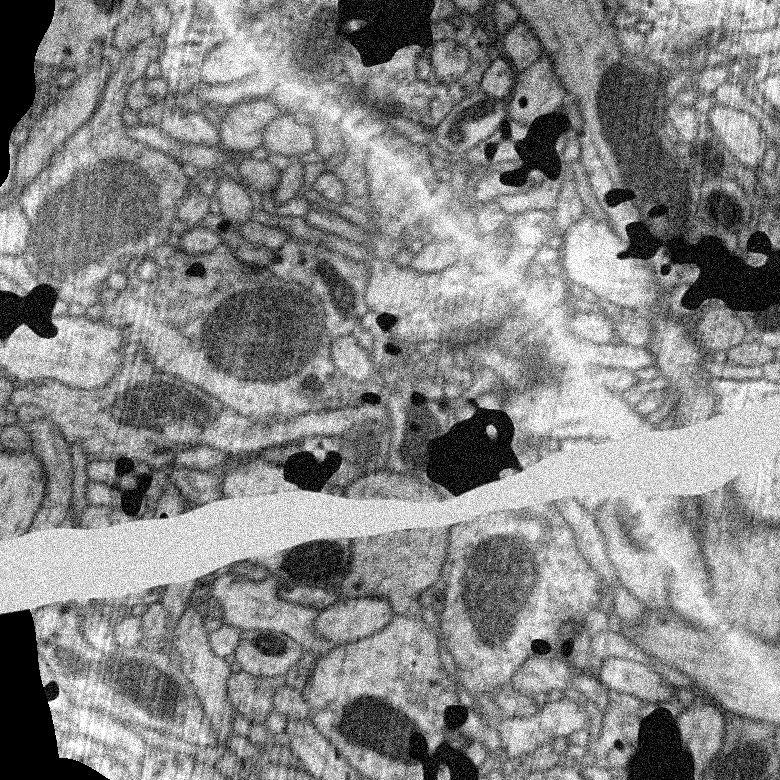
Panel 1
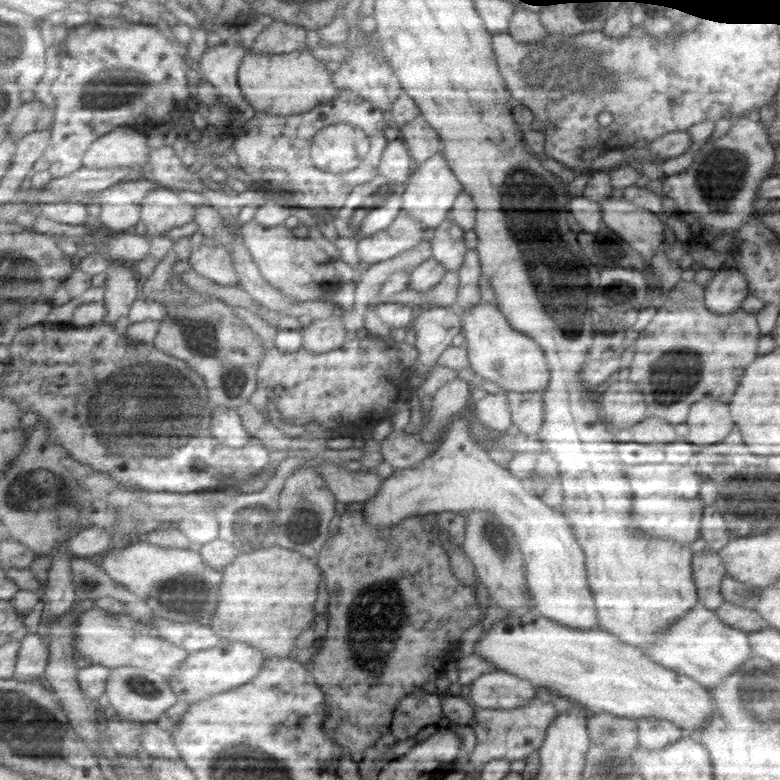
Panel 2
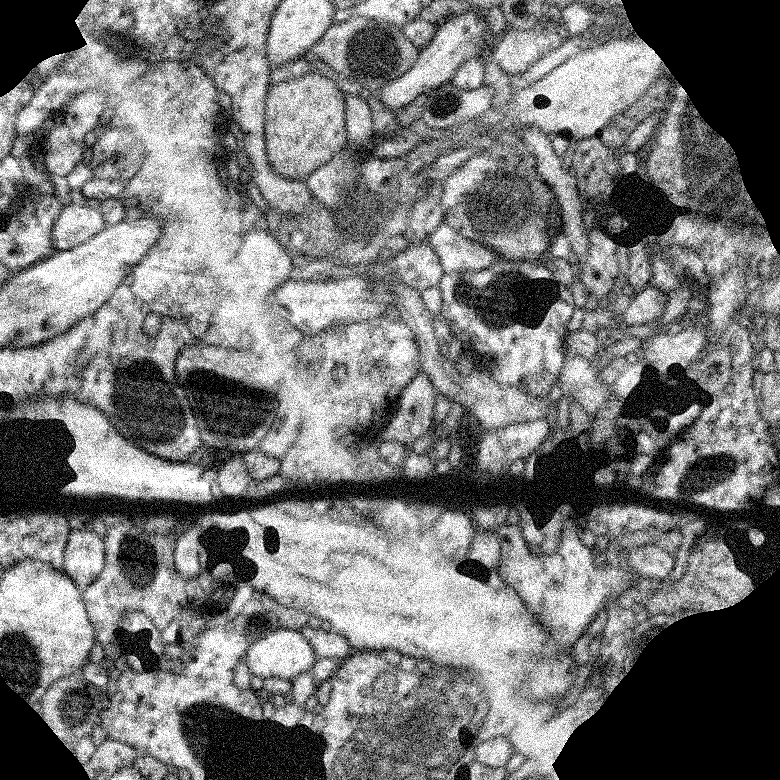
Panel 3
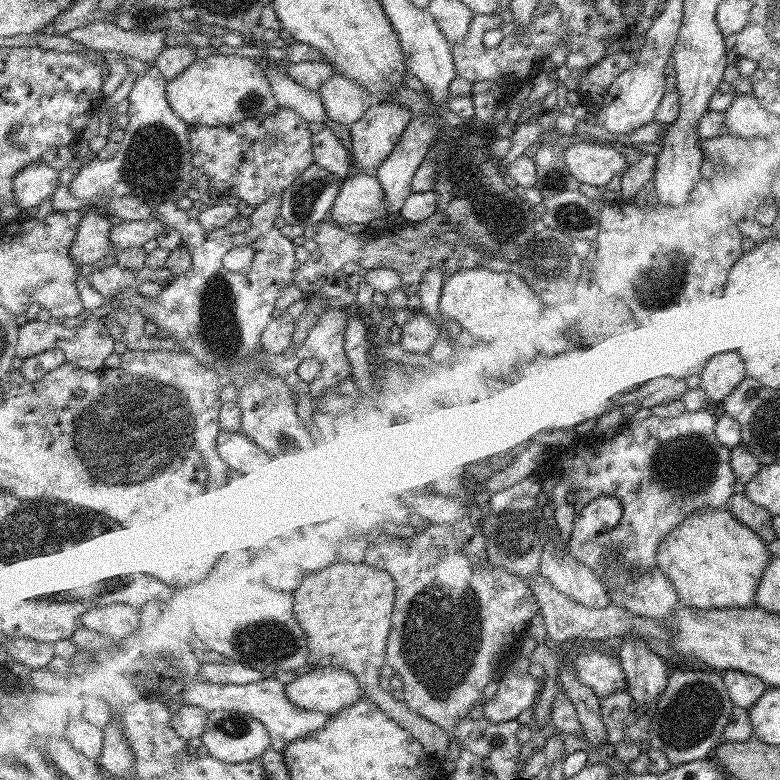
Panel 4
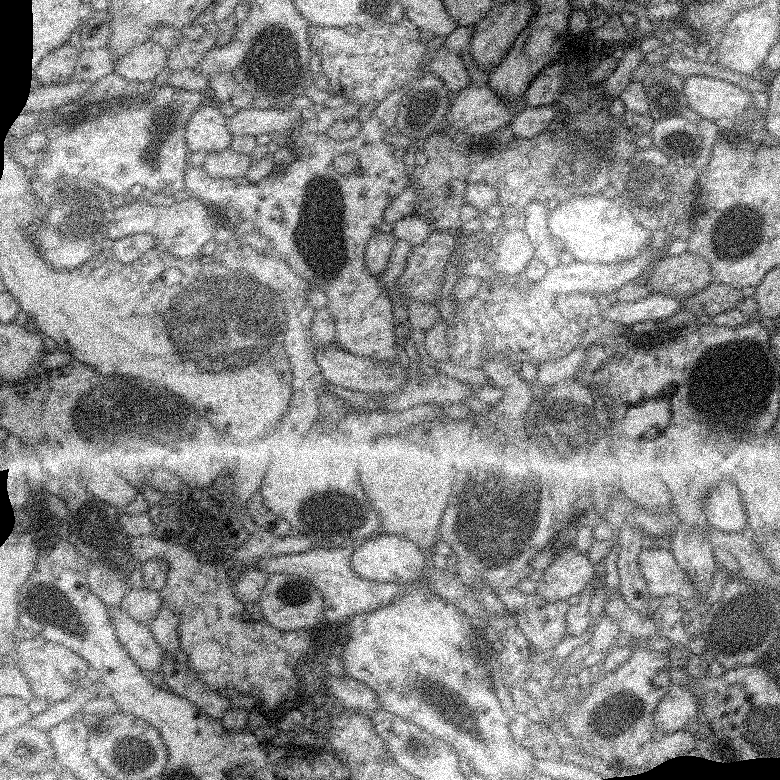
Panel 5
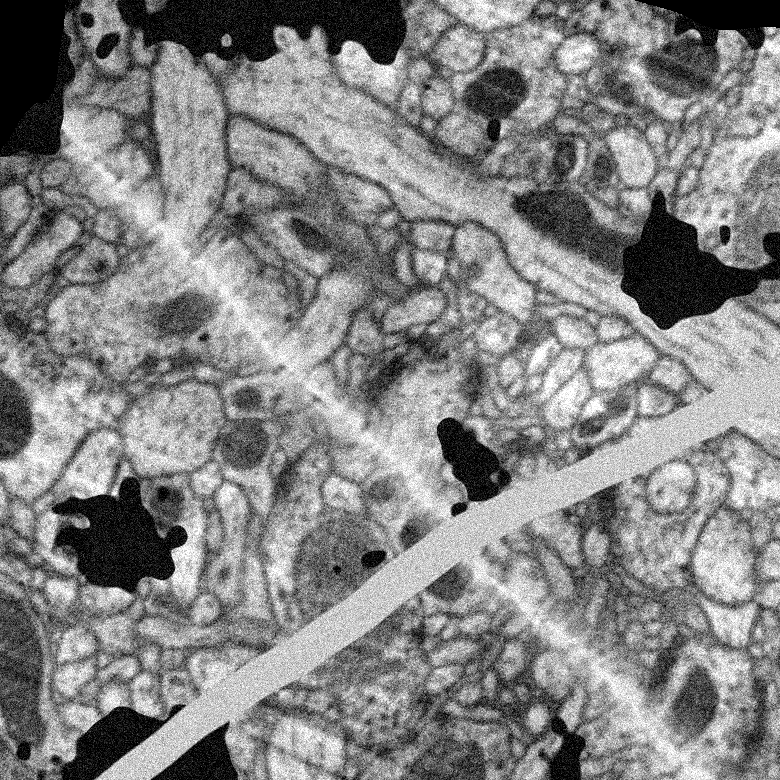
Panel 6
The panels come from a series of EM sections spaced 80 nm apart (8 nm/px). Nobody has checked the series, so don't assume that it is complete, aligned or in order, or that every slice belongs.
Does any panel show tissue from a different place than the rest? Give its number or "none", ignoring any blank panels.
none

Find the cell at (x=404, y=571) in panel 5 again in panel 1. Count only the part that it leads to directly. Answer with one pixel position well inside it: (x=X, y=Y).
(x=348, y=619)

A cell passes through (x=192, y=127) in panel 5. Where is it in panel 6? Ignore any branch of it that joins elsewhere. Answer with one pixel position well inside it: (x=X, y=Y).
(x=553, y=671)

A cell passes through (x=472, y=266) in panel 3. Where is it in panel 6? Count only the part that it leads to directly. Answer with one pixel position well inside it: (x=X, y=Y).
(x=337, y=493)

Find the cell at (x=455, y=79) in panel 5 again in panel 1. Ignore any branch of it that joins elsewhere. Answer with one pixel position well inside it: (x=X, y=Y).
(x=498, y=80)

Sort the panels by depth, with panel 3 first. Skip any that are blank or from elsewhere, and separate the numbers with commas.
3, 6, 2, 1, 4, 5

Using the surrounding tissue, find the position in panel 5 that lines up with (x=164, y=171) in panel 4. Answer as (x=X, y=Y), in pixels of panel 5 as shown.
(x=277, y=66)

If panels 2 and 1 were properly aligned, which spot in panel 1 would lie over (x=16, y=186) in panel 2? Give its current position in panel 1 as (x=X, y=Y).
(x=129, y=89)

